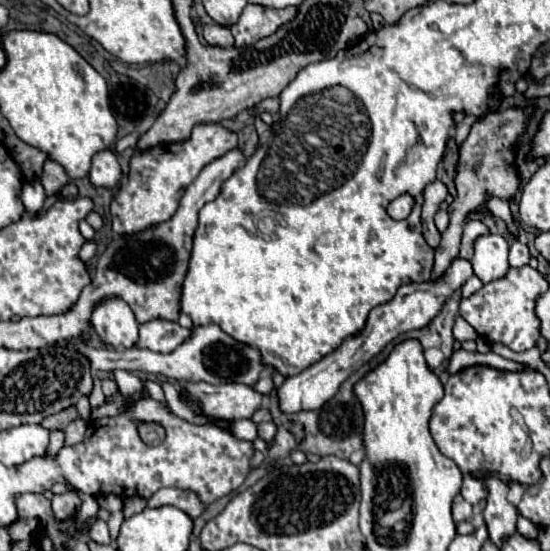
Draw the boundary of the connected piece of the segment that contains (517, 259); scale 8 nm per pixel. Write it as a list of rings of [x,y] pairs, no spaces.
[[[514,241],[514,243],[510,245],[510,257],[508,257],[510,267],[522,267],[522,265],[528,263],[528,259],[530,259],[528,247],[522,245],[520,241]]]

